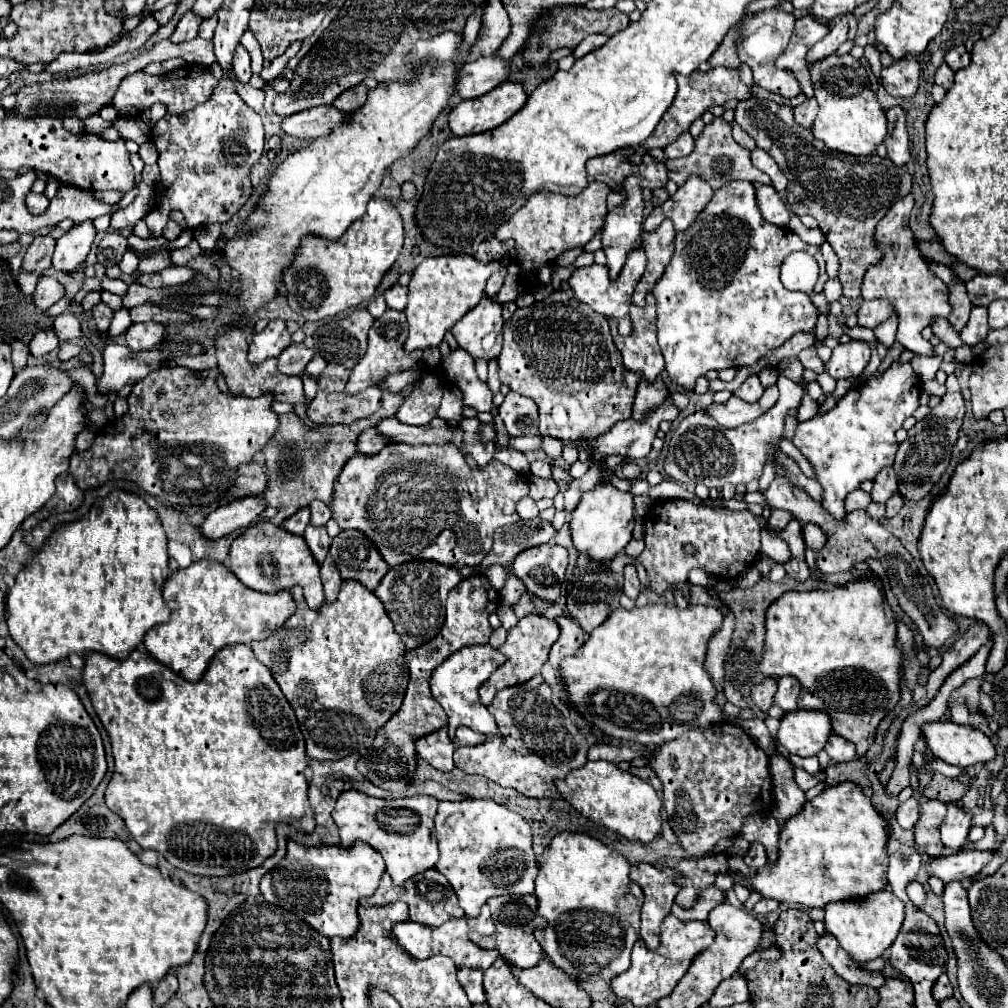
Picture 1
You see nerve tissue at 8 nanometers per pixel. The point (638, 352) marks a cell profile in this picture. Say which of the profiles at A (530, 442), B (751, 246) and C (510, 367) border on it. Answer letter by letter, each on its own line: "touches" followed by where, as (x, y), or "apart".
A: apart
B: touches (656, 331)
C: touches (629, 369)

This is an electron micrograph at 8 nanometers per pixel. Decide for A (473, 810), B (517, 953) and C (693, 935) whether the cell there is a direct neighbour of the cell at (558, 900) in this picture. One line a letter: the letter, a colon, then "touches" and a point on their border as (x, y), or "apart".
A: touches (537, 873)
B: touches (539, 943)
C: touches (630, 961)

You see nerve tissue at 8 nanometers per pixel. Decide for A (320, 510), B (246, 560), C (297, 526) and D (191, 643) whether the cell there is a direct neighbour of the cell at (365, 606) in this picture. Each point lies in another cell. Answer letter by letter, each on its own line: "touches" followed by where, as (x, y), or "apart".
A: apart
B: touches (304, 598)
C: apart
D: touches (282, 624)

